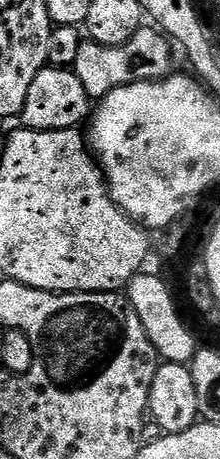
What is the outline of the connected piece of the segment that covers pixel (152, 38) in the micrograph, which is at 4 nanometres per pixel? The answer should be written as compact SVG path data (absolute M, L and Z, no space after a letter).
M150 26L140 27L137 33L133 33L133 37L129 37L129 41L125 41L125 45L109 47L84 41L81 49L77 49L77 61L73 70L75 76L81 81L81 85L85 85L85 93L89 93L92 101L101 101L118 87L124 87L130 83L148 83L154 79L166 79L172 74L172 42L162 30Z

